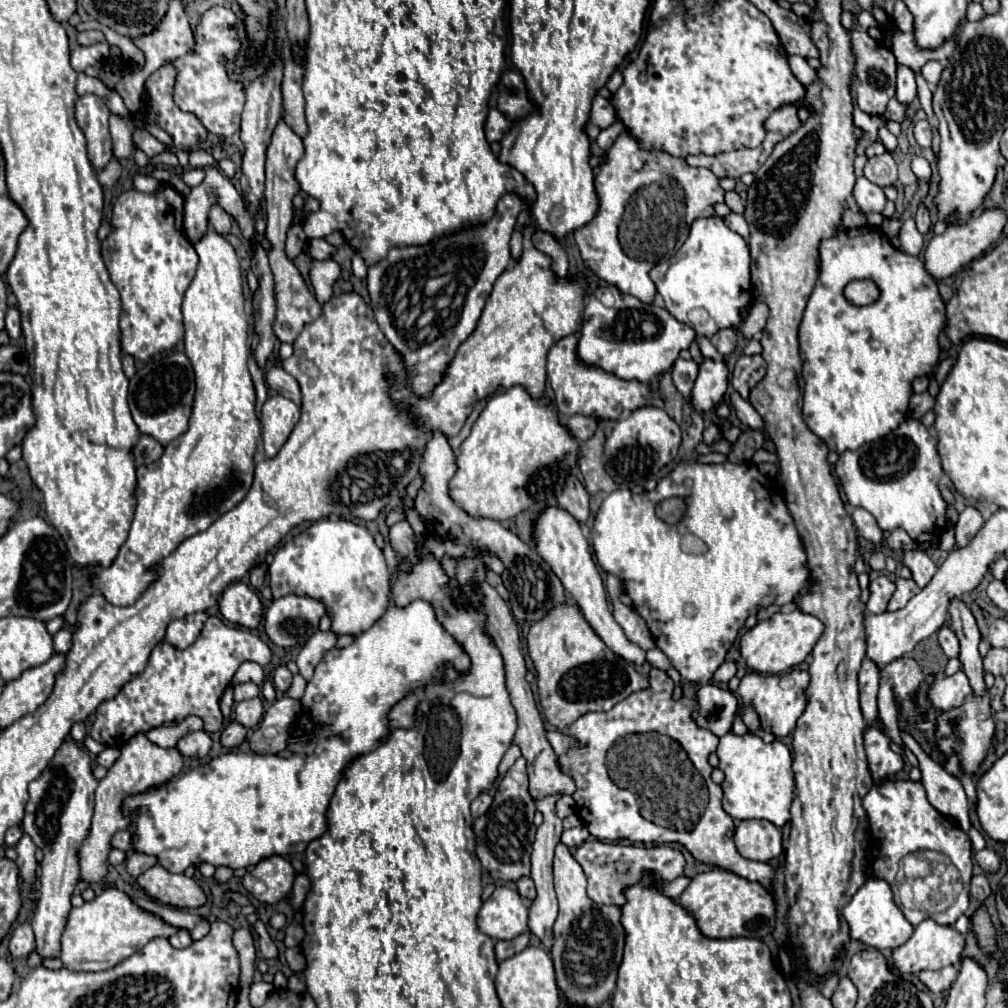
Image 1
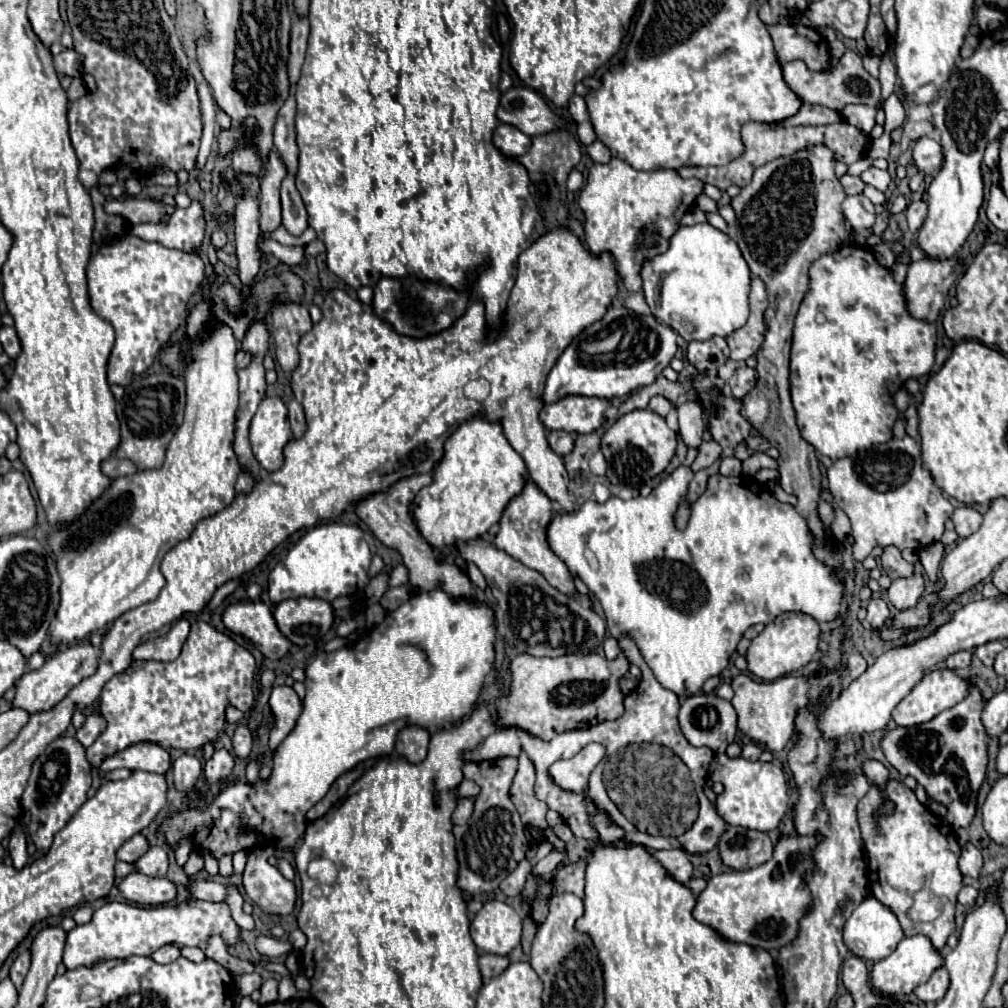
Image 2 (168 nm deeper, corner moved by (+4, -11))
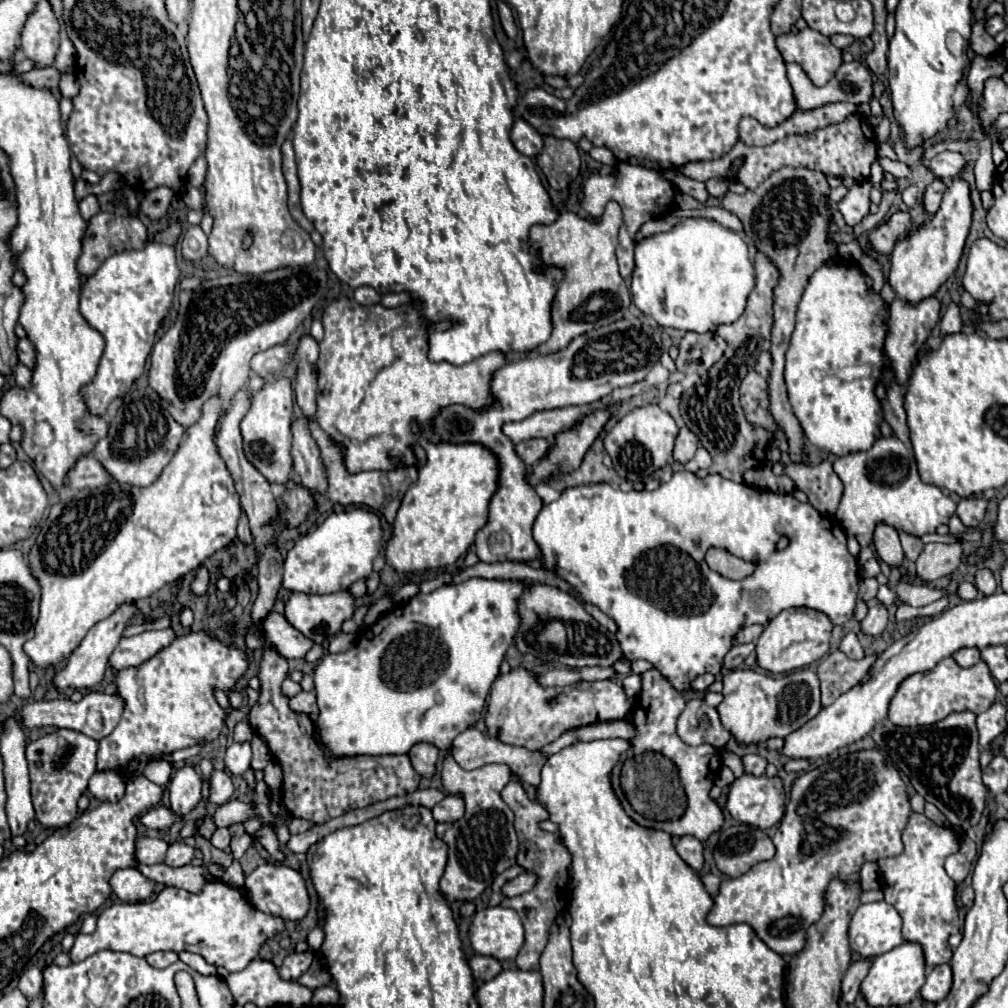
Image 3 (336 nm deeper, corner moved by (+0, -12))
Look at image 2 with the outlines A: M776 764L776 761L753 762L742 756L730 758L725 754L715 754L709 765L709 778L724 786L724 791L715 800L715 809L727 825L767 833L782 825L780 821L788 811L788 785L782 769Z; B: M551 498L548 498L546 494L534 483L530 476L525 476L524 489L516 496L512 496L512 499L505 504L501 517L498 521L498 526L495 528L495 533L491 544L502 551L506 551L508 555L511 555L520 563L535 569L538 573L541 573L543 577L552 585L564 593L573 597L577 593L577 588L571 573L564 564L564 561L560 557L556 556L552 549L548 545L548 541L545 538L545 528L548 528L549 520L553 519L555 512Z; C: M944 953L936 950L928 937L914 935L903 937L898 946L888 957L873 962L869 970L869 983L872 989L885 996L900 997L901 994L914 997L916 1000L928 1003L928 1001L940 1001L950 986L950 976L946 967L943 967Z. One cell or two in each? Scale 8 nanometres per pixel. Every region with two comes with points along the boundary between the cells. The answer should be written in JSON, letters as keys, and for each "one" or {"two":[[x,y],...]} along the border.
{"A":"one","B":"one","C":{"two":[[942,966],[938,966],[931,973],[927,981],[922,983],[913,994]]}}

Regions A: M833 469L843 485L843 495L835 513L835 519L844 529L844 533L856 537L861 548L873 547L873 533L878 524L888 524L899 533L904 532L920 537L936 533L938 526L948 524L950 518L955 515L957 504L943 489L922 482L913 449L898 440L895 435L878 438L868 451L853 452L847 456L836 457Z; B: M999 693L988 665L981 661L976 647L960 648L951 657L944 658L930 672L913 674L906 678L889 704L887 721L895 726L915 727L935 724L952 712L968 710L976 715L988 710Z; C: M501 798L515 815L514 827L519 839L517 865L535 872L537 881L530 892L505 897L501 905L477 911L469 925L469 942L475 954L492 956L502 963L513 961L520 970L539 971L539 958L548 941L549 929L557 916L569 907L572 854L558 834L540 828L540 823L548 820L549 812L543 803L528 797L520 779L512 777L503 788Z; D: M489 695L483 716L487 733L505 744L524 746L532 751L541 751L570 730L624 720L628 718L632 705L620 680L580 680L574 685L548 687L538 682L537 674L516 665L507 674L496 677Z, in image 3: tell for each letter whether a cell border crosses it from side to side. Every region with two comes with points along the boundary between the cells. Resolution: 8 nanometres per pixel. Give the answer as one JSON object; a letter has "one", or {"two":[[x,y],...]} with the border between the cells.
{"A":"one","B":{"two":[[950,657],[962,667],[969,667],[981,661]]},"C":{"two":[[501,905],[511,907],[516,912],[524,931],[522,945],[513,961]]},"D":"one"}

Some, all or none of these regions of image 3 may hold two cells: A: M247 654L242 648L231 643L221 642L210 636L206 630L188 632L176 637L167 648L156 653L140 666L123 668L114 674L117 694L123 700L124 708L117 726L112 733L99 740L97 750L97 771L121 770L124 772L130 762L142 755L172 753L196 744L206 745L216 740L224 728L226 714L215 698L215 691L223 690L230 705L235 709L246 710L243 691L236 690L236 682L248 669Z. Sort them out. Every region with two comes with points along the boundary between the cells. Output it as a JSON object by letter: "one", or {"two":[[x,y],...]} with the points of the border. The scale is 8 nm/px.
{"A":"one"}

